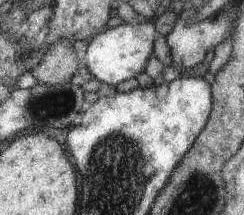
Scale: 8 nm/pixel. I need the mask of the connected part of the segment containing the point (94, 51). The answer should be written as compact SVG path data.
M152 21L121 22L115 27L104 28L97 36L93 36L91 42L87 43L85 52L80 55L81 65L84 65L90 76L95 77L99 82L115 86L143 72L148 58L153 54L153 40L156 36Z

